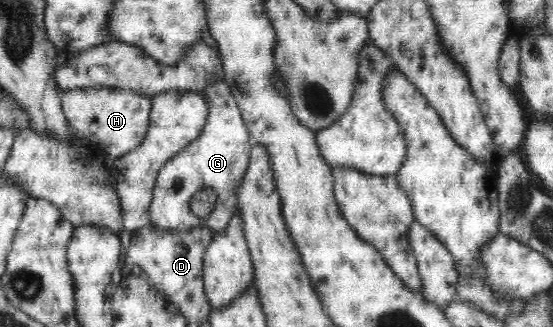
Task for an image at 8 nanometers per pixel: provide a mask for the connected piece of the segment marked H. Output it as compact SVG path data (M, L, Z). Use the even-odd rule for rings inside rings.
M77 87L58 90L64 115L70 126L81 132L95 148L107 153L108 162L114 163L145 139L149 128L152 98L129 89L111 87Z

